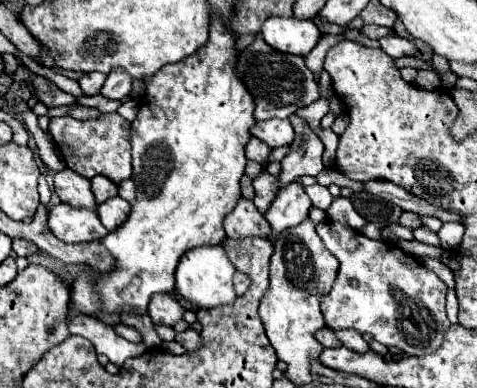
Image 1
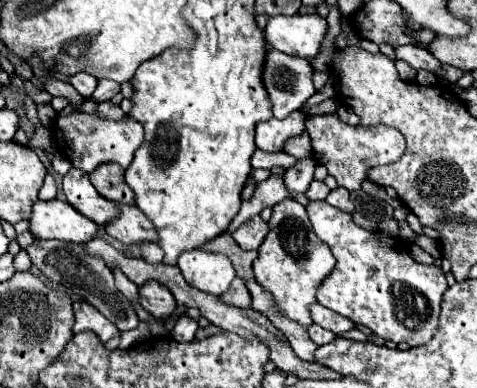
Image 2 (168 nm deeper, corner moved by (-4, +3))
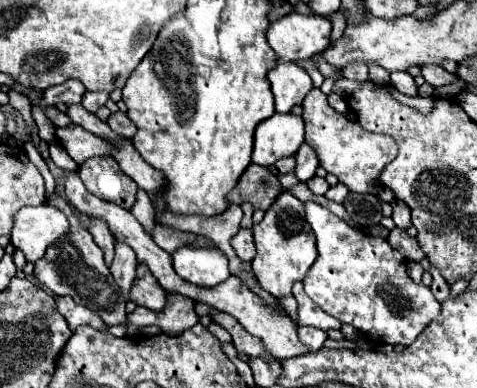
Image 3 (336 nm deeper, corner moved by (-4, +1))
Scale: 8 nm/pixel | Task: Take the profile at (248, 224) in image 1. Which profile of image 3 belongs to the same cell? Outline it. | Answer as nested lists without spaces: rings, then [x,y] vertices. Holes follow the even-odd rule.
[[[240,229],[236,233],[236,237],[232,237],[232,249],[236,251],[236,255],[240,257],[240,261],[252,261],[256,255],[256,247],[252,243],[252,231],[250,229]]]

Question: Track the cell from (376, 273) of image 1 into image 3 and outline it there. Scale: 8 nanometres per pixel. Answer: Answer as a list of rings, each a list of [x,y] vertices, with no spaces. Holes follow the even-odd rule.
[[[306,203],[306,219],[318,239],[318,259],[312,263],[304,277],[304,291],[312,301],[322,307],[328,315],[336,317],[342,323],[356,327],[368,339],[384,341],[390,345],[410,345],[424,327],[440,313],[440,303],[424,285],[414,285],[406,273],[406,261],[400,251],[392,249],[386,239],[370,237],[362,231],[352,229],[340,217],[330,213],[326,207],[316,203]]]

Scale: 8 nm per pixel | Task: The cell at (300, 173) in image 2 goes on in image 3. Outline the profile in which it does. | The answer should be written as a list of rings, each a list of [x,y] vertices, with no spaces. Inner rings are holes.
[[[302,143],[302,147],[296,151],[294,159],[296,159],[296,171],[294,171],[296,177],[302,183],[306,183],[308,179],[312,179],[314,173],[316,173],[316,169],[318,169],[318,157],[312,151],[312,147],[308,147],[308,143]]]

